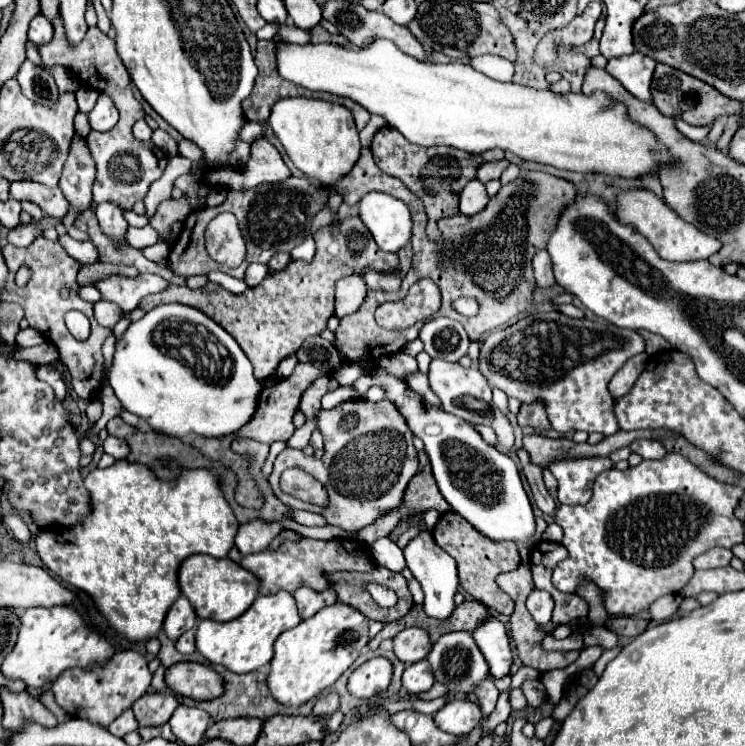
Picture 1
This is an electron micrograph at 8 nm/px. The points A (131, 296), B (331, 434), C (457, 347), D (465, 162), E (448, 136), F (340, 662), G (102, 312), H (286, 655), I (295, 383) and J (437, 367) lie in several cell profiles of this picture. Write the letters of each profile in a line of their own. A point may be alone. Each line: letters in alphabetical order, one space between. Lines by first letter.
A
B
C
D
E
F H
G
I
J

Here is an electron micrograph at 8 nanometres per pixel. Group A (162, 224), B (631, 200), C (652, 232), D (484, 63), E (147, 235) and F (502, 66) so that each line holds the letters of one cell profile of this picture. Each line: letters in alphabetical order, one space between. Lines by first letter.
A
B C
D F
E

